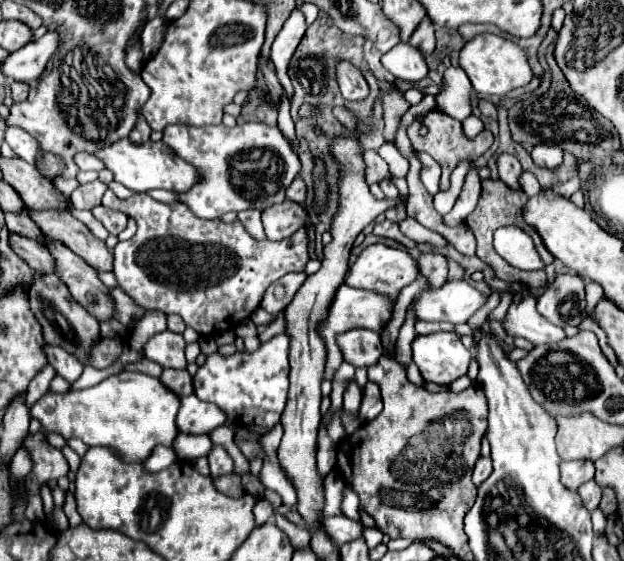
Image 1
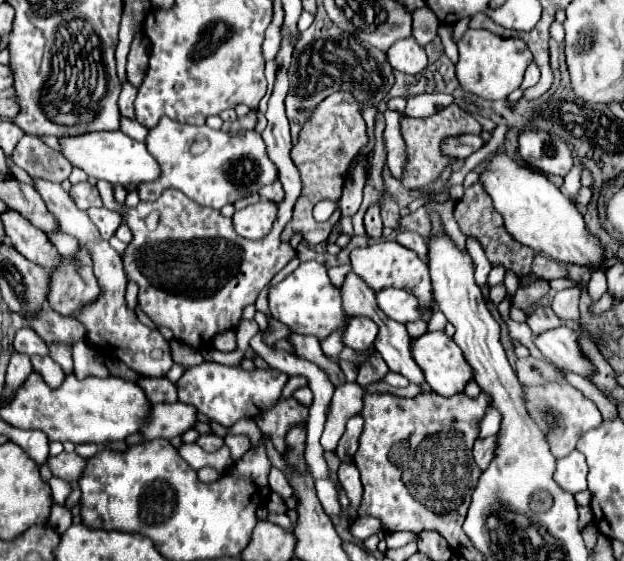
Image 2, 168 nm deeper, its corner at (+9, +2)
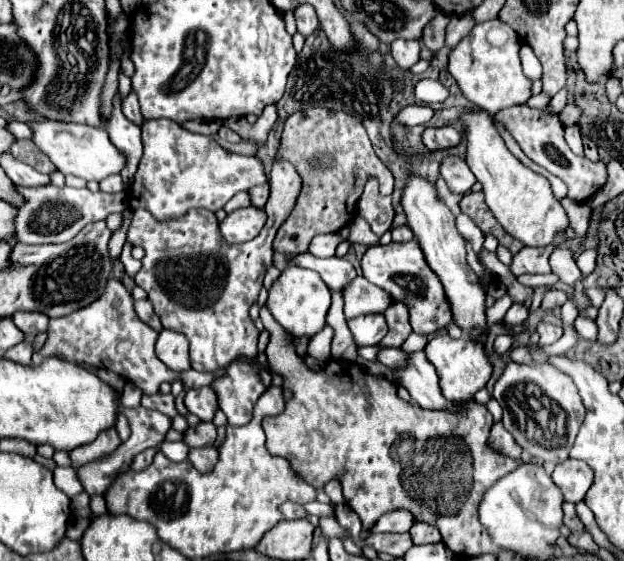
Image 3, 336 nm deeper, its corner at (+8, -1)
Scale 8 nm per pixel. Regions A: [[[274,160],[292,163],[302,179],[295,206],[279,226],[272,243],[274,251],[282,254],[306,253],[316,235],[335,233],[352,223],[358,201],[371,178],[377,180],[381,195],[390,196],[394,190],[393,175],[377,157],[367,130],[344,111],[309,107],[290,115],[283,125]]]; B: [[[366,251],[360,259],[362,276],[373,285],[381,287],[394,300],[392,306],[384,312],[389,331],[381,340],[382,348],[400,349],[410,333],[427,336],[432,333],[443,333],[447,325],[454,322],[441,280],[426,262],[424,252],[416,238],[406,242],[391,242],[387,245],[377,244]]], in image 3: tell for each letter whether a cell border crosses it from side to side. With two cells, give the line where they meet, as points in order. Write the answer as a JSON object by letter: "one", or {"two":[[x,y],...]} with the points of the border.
{"A":"one","B":{"two":[[394,300],[399,300],[407,308],[408,322],[412,331]]}}

